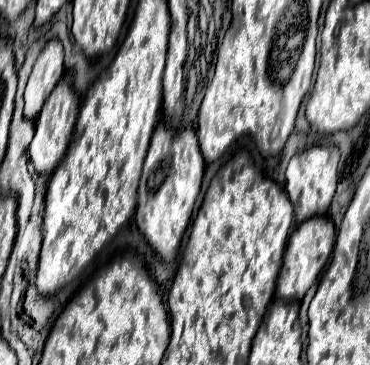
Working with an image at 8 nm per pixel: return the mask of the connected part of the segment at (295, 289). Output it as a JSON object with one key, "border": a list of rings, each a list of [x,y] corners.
{"border":[[[319,215],[319,217],[309,217],[307,221],[303,221],[289,237],[275,295],[287,301],[301,301],[307,289],[317,281],[321,269],[327,265],[333,245],[335,245],[335,227],[333,227],[331,217]]]}

